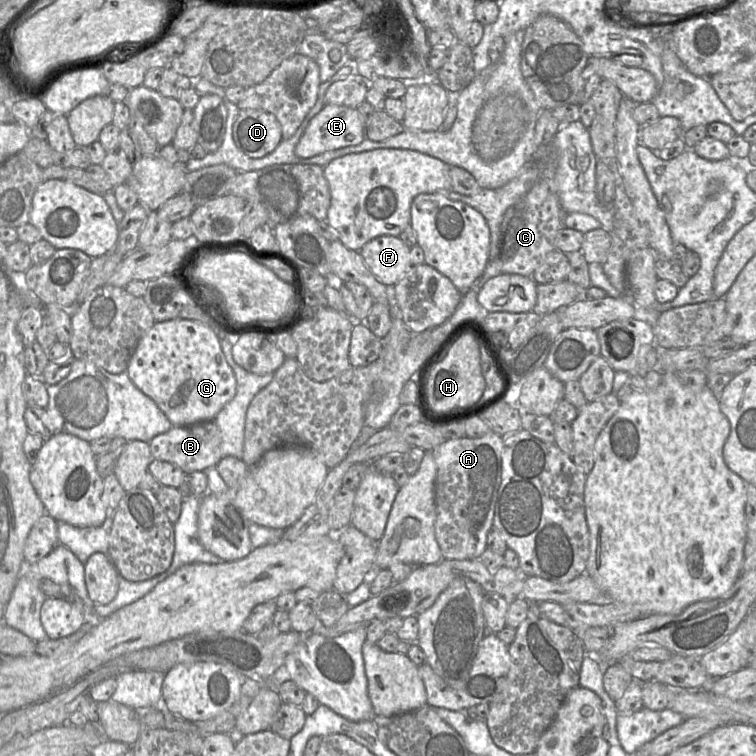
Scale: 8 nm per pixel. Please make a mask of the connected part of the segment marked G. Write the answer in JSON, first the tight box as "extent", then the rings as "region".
{"extent":[126,319,236,426],"region":[[[170,319],[156,322],[139,340],[126,372],[131,381],[149,396],[173,426],[190,426],[214,420],[220,410],[236,394],[236,379],[222,351],[218,334],[202,322]]]}

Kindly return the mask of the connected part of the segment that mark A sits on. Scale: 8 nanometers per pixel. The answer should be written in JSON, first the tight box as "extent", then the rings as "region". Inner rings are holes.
{"extent":[432,431,504,559],"region":[[[490,431],[481,438],[446,440],[432,450],[437,466],[434,528],[443,559],[479,559],[486,550],[501,484],[503,448],[504,438]]]}

